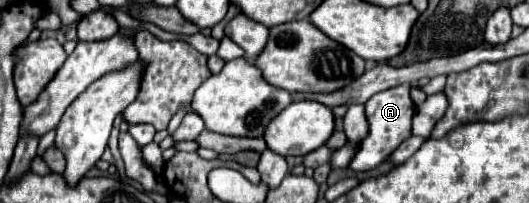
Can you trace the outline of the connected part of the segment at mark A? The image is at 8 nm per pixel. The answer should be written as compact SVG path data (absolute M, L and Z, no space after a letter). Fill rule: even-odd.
M410 84L394 86L374 94L366 102L366 118L370 124L370 132L362 140L356 156L350 162L350 168L356 172L366 172L376 168L382 160L386 160L406 138L412 136L412 116L414 116L414 102L410 98Z

